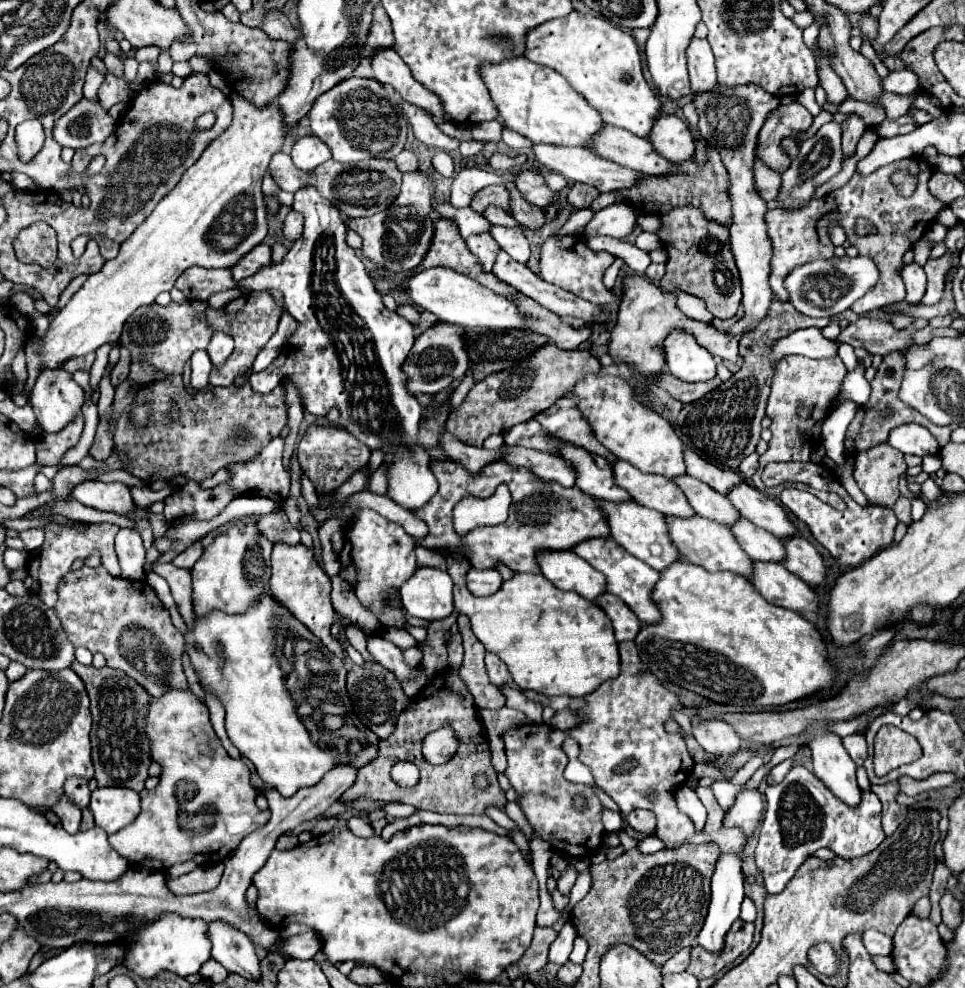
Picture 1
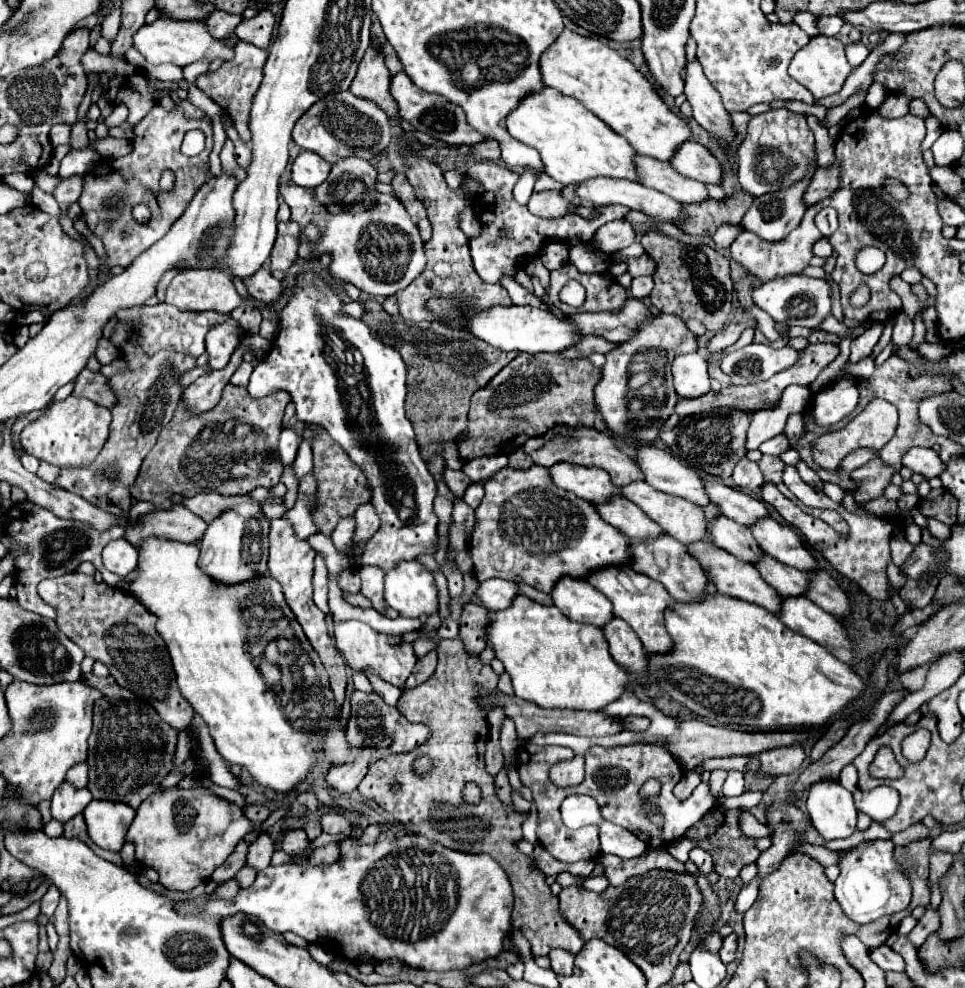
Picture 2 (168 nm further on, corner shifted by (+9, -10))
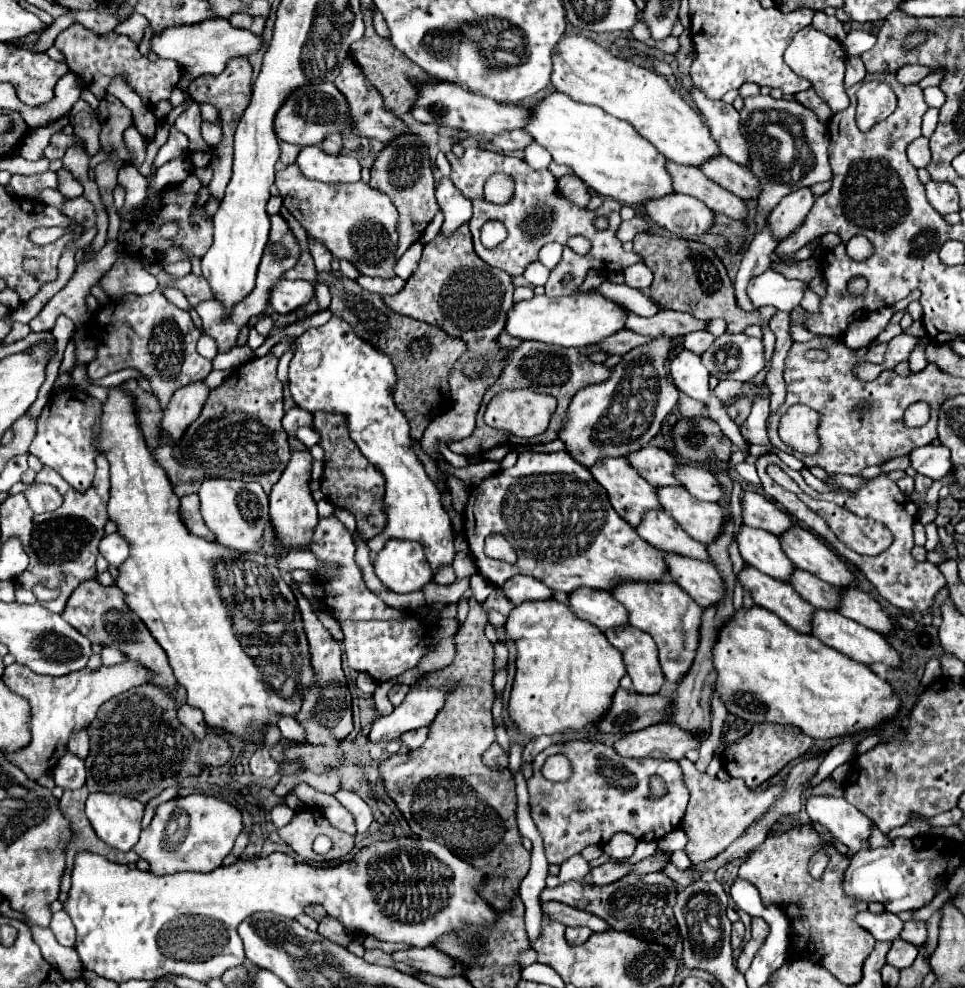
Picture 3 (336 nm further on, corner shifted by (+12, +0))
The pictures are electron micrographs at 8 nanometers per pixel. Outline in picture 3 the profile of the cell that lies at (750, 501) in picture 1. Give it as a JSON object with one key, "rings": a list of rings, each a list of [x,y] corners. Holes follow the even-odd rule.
{"rings":[[[794,525],[794,529],[786,531],[778,537],[784,553],[792,559],[798,569],[804,569],[818,579],[834,585],[836,589],[844,589],[846,585],[854,585],[856,577],[848,569],[848,565],[814,533]]]}

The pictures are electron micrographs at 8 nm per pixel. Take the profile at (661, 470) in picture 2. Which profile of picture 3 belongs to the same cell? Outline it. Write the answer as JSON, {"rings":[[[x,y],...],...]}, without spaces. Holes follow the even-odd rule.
{"rings":[[[684,465],[676,469],[676,477],[684,483],[688,493],[700,501],[720,501],[724,497],[720,481],[706,467]]]}

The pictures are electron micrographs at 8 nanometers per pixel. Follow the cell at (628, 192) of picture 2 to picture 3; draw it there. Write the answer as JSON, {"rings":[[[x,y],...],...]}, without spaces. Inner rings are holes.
{"rings":[[[682,193],[652,199],[646,203],[646,211],[656,225],[686,239],[706,233],[714,223],[712,209],[708,209],[702,201]]]}

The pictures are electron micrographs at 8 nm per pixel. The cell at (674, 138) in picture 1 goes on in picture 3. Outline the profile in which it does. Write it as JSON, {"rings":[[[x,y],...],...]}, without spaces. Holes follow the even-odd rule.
{"rings":[[[724,155],[706,161],[700,171],[740,199],[758,199],[760,195],[762,187],[758,185],[758,179],[754,179],[750,169],[730,161]]]}

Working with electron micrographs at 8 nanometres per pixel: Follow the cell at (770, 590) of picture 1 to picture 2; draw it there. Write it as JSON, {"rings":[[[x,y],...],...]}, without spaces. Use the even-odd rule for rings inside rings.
{"rings":[[[781,597],[781,611],[777,617],[789,629],[817,641],[819,645],[849,649],[849,639],[841,623],[807,597]]]}

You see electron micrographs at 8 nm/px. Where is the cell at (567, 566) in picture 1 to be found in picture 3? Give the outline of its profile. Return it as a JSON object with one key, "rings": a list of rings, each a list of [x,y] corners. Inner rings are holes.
{"rings":[[[586,587],[578,589],[570,595],[570,607],[580,619],[590,621],[600,631],[628,625],[626,607],[618,603],[614,595],[608,591],[586,589]]]}

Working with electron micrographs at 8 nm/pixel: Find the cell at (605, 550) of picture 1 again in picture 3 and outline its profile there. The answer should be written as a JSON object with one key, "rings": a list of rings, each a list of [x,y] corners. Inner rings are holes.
{"rings":[[[622,583],[614,587],[612,595],[626,605],[630,613],[630,625],[642,629],[652,635],[660,651],[660,665],[666,681],[678,683],[692,667],[698,641],[700,641],[700,625],[704,609],[676,583]]]}

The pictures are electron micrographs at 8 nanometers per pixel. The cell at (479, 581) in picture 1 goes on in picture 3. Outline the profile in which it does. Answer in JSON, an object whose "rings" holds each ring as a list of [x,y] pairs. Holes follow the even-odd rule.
{"rings":[[[526,575],[512,577],[510,581],[506,581],[506,585],[502,589],[508,595],[508,599],[516,605],[526,603],[526,601],[548,601],[554,597],[554,591],[550,587],[546,587],[542,581],[538,581],[534,577],[526,577]]]}

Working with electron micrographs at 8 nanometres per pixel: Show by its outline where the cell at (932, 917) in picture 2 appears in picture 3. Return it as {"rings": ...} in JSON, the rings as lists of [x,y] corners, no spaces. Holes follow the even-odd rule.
{"rings":[[[918,921],[904,923],[904,929],[902,929],[900,937],[902,937],[904,941],[920,947],[920,945],[926,941],[926,923],[918,923]]]}

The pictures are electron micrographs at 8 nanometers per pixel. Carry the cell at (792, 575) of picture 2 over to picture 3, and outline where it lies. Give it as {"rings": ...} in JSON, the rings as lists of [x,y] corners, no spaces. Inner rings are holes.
{"rings":[[[796,569],[792,579],[790,579],[790,585],[808,601],[812,603],[814,607],[818,609],[834,609],[838,611],[838,589],[834,589],[832,585],[826,585],[822,579],[802,571],[802,569]]]}

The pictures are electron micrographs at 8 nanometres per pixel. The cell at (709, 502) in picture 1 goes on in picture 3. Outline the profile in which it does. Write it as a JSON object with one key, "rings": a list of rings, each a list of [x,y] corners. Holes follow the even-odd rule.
{"rings":[[[742,525],[738,531],[738,545],[746,563],[778,581],[790,581],[794,563],[782,553],[782,545],[778,545],[776,535],[764,529],[752,529],[748,525]]]}

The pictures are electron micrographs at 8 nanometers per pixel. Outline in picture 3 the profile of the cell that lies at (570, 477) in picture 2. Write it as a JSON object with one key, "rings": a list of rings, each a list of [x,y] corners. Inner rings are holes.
{"rings":[[[626,457],[606,459],[604,463],[594,465],[594,469],[590,469],[590,473],[608,491],[610,503],[616,509],[616,513],[622,519],[626,519],[634,529],[638,527],[638,521],[642,521],[642,513],[646,513],[650,509],[654,509],[654,511],[662,509],[662,505],[658,503],[658,497],[656,497],[656,487],[650,485],[646,479],[642,479],[640,473],[630,465],[630,461],[626,461]]]}

